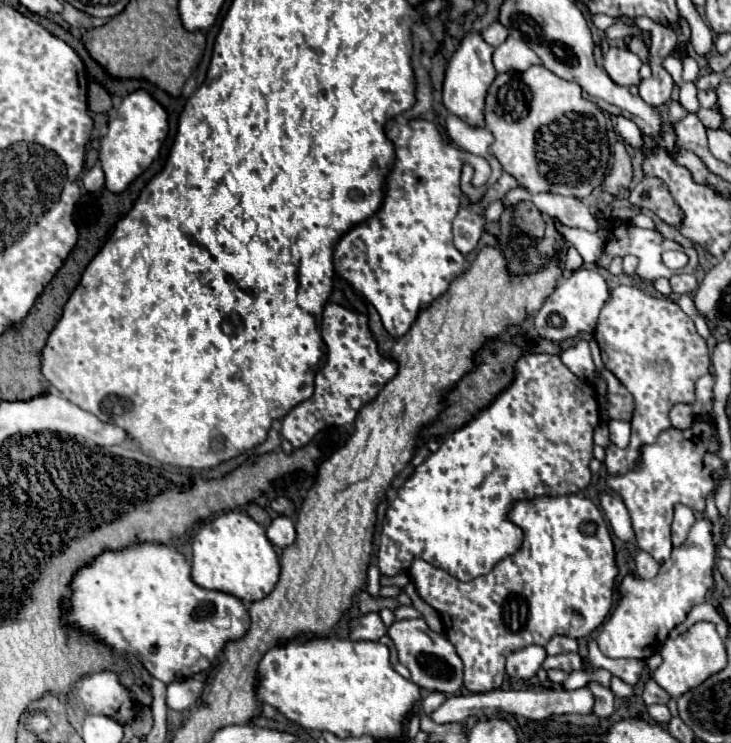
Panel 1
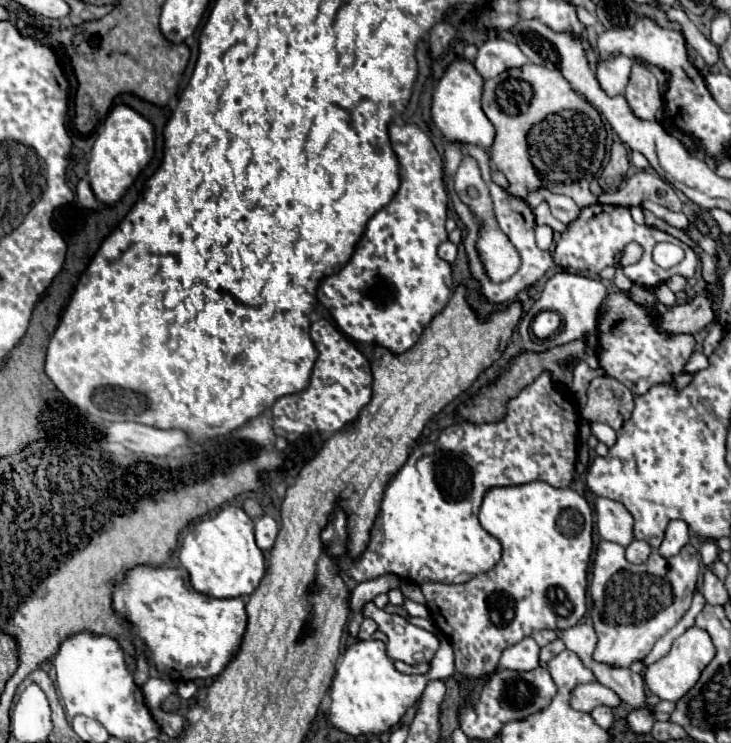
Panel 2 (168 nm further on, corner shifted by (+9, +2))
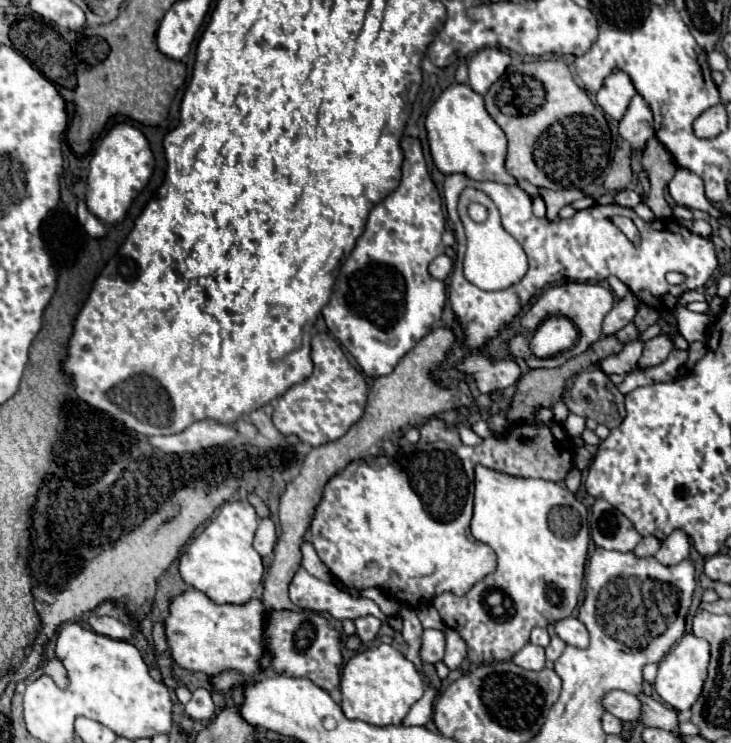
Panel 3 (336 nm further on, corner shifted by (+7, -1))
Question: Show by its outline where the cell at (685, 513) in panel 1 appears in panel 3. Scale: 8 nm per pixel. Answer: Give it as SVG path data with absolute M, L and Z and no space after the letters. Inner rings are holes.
M674 530L656 554L656 560L664 566L676 566L682 560L690 560L690 540L684 532Z

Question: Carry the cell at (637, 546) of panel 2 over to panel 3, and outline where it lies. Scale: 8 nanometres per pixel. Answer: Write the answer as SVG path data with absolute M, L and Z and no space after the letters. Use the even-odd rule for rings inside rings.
M646 536L646 538L640 540L640 544L636 546L634 552L638 556L654 556L658 552L658 548L660 548L660 542L654 536Z

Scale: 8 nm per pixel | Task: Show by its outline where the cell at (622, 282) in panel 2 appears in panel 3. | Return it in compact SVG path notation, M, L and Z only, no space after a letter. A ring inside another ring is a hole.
M628 292L628 296L624 300L618 300L614 304L614 308L608 312L608 316L604 318L604 324L602 324L602 332L604 336L610 336L610 334L616 334L618 330L622 330L626 324L630 324L634 320L634 314L636 314L636 306L638 306L638 300Z

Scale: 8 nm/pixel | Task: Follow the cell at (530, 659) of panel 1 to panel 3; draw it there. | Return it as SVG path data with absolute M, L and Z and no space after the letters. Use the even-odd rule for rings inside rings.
M526 644L518 654L514 654L512 662L526 668L526 670L542 670L544 662L546 662L544 648L534 646L534 644Z

